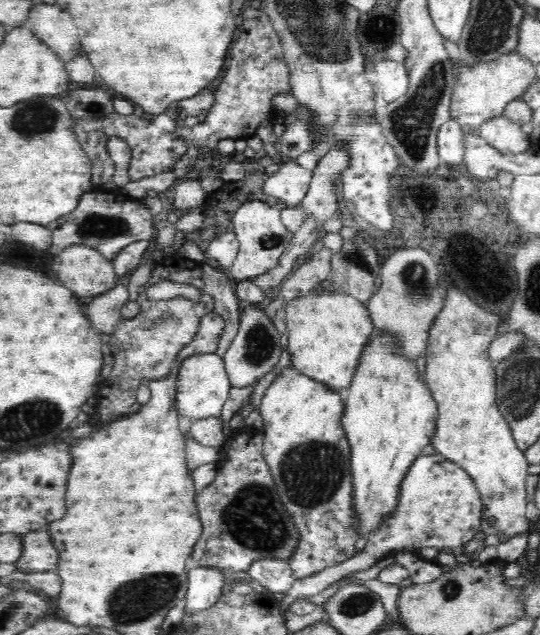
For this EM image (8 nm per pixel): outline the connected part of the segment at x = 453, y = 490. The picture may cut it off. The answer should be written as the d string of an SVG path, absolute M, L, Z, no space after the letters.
M423 452L411 461L406 471L399 482L394 509L385 513L375 524L375 528L366 534L367 544L345 562L318 572L315 576L295 580L278 603L282 611L299 598L319 594L331 583L351 572L373 568L390 553L424 546L433 546L440 550L455 548L476 538L480 530L482 502L473 480L465 473L465 469L442 454Z

